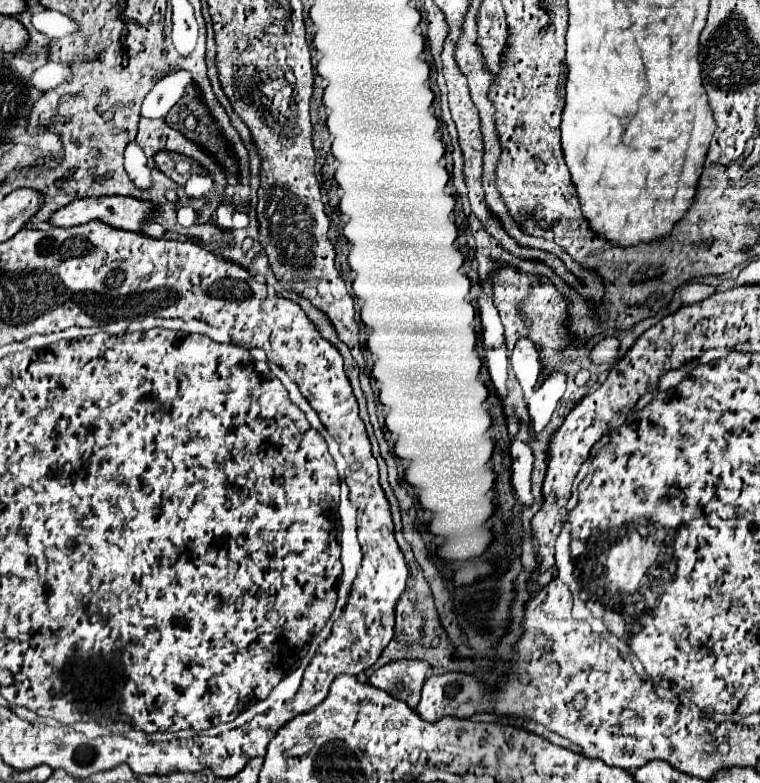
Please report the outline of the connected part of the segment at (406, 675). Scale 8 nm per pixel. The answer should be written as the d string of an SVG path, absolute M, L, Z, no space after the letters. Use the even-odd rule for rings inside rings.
M393 661L377 669L369 677L369 685L415 709L421 697L421 687L429 677L429 669L431 667L425 661Z

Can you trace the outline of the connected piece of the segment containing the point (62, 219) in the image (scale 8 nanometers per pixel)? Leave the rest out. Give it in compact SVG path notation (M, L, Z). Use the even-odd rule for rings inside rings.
M121 195L87 197L87 199L71 201L65 207L57 209L49 217L49 223L55 227L71 227L71 225L89 223L97 219L113 229L139 231L143 219L147 219L149 209L151 203L133 197L121 197Z

